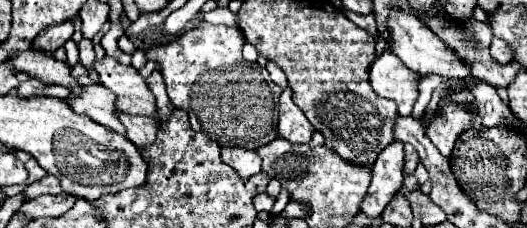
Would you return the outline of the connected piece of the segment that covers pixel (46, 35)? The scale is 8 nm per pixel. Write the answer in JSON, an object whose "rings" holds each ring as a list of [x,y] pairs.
{"rings":[[[71,20],[69,22],[63,22],[61,26],[49,26],[49,30],[43,30],[35,42],[33,42],[33,48],[35,50],[41,50],[45,54],[53,54],[57,48],[61,48],[73,34],[73,24]]]}

